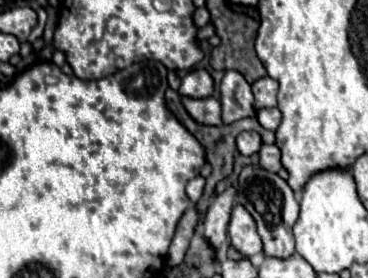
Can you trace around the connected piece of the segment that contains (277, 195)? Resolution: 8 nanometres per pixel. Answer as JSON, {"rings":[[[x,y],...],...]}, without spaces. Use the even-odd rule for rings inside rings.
{"rings":[[[256,163],[248,165],[242,169],[238,183],[236,183],[238,197],[236,201],[248,209],[248,213],[256,219],[258,233],[264,243],[264,255],[266,257],[278,257],[278,259],[288,259],[296,253],[294,249],[294,233],[292,227],[298,221],[300,215],[300,205],[294,195],[294,191],[288,187],[284,179],[280,179],[276,173],[262,171]]]}

